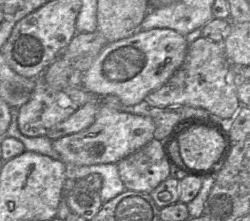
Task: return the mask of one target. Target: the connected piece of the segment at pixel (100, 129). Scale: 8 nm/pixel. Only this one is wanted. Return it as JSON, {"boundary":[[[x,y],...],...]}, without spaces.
{"boundary":[[[100,105],[95,121],[87,128],[52,141],[53,149],[66,166],[117,164],[118,161],[146,145],[154,138],[155,124],[148,116],[118,111]]]}

